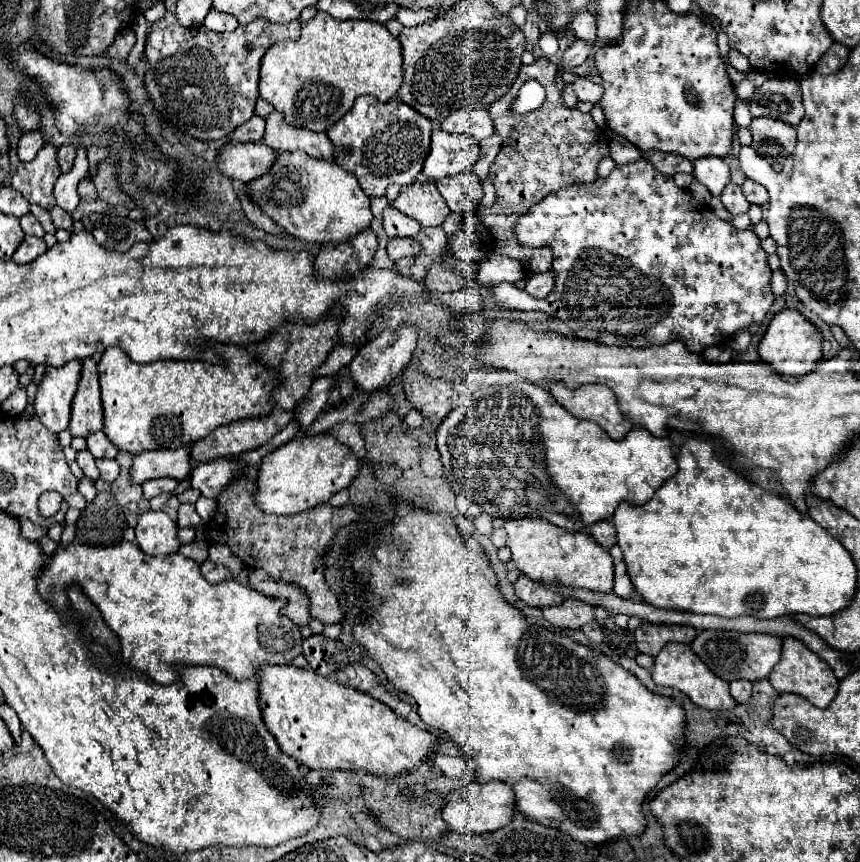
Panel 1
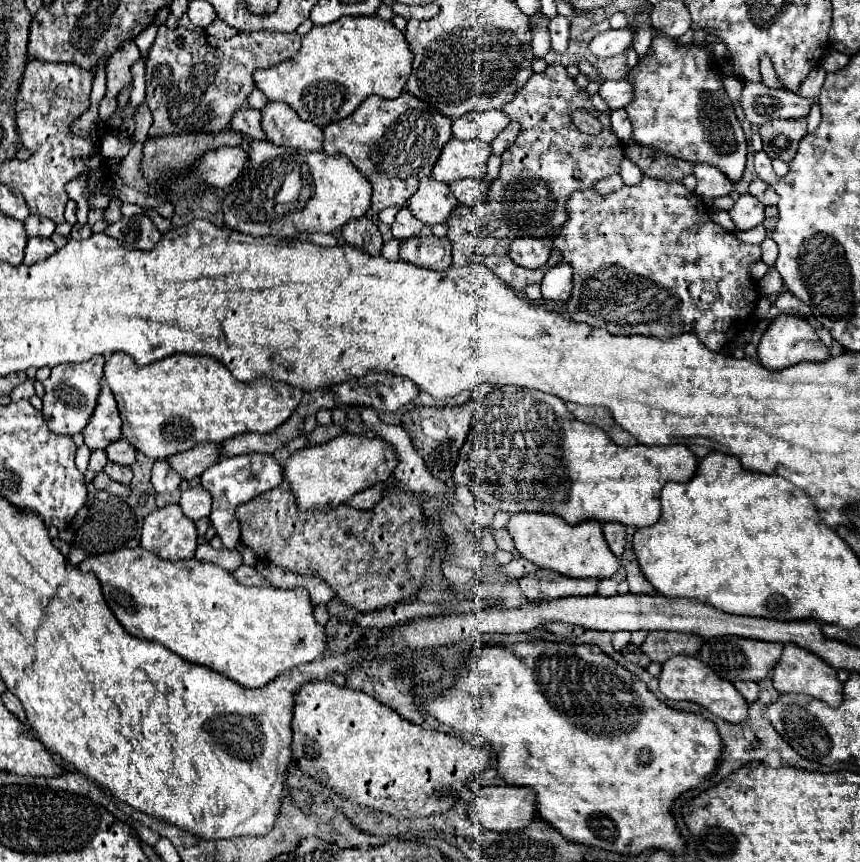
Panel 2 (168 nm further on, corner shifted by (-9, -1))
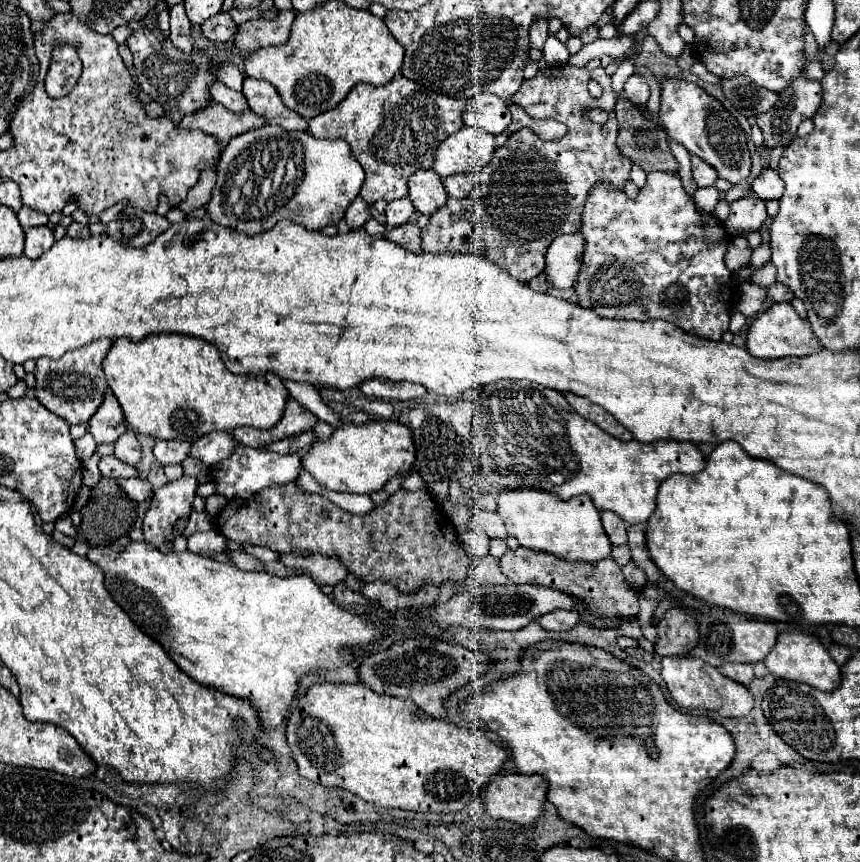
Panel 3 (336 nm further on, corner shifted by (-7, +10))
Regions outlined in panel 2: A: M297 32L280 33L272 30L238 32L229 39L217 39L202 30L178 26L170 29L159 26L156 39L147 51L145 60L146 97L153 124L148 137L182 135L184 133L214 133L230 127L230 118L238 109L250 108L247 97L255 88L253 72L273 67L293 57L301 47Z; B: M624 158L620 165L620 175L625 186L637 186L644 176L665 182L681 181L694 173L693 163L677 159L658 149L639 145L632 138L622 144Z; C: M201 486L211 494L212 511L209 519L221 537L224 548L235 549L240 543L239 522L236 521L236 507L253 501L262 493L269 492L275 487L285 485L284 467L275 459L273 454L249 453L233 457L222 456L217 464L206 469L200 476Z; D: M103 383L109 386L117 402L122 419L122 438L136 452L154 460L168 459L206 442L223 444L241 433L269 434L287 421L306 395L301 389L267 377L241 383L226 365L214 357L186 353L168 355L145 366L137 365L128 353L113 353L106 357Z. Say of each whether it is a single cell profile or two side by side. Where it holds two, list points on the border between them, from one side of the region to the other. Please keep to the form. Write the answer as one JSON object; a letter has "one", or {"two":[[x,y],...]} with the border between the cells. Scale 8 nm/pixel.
{"A":"one","B":{"two":[[624,158],[627,157],[644,175]]},"C":"one","D":"one"}

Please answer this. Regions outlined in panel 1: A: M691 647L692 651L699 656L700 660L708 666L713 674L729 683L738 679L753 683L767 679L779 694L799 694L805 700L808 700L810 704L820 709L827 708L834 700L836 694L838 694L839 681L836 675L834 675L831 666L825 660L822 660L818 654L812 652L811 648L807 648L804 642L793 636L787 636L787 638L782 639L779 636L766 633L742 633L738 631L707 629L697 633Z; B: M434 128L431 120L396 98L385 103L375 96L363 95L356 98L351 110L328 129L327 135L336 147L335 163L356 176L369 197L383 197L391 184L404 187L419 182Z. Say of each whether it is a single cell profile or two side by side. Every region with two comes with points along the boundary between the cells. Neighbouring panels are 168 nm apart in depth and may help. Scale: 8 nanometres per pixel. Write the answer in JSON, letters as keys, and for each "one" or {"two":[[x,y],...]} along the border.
{"A":{"two":[[783,639],[780,658],[769,672],[767,678]]},"B":"one"}

